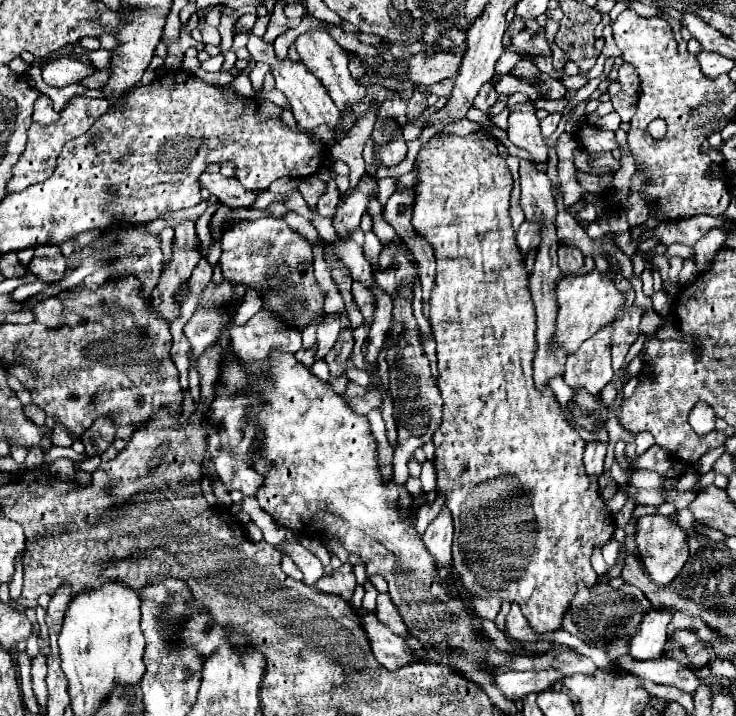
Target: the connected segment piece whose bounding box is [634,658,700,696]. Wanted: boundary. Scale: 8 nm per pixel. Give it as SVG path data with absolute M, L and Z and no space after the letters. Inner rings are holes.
M672 658L634 662L634 672L644 680L650 680L654 684L670 684L692 696L696 694L696 688L700 686L700 680L696 678L696 674L692 670L680 666Z

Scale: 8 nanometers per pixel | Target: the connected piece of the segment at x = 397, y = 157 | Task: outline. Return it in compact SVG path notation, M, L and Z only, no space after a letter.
M388 122L388 134L396 134L396 138L392 138L392 142L388 142L388 146L384 146L384 150L380 150L380 158L382 158L382 164L386 168L398 166L406 158L408 148L406 148L406 142L404 142L404 138L402 138L400 132L402 130L396 130L392 126L392 122Z

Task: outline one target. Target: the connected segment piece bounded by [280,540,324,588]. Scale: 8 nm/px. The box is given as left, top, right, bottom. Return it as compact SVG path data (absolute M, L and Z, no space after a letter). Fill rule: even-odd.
M284 540L280 546L284 546L284 548L288 548L288 550L290 550L294 564L296 564L296 566L302 570L302 574L304 574L302 582L314 588L314 586L316 586L316 582L324 576L324 566L320 564L320 560L318 560L312 552L308 552L300 542Z

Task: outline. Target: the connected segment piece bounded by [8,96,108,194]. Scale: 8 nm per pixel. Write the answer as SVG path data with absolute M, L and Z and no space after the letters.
M74 96L70 106L62 110L60 120L56 124L50 126L40 126L40 124L32 124L28 130L28 144L24 154L20 156L20 162L12 168L14 178L8 182L8 192L20 192L24 188L28 188L30 184L38 184L44 182L46 178L52 176L56 158L64 146L64 142L78 138L82 134L86 134L86 130L108 110L108 102L104 102L102 98L84 98L84 96Z

